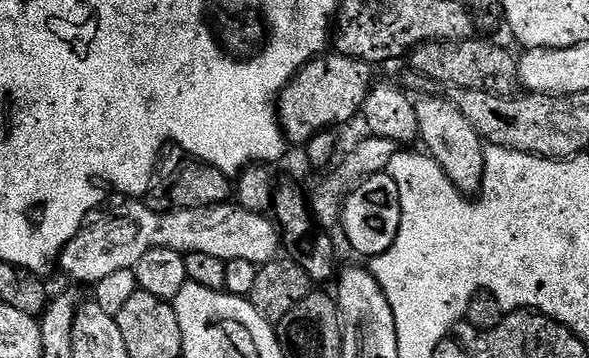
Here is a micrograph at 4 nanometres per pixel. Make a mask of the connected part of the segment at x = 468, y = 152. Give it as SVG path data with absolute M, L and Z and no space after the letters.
M424 95L415 100L420 126L419 142L424 143L423 150L432 156L438 165L450 177L450 181L463 195L472 197L479 192L484 183L486 157L484 156L485 142L479 133L466 121L466 113L458 109L458 105L451 98L443 99L440 95Z

